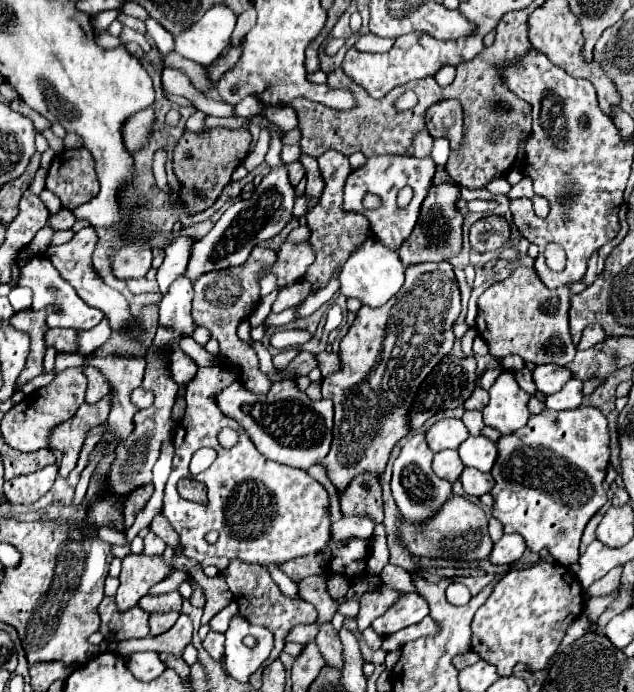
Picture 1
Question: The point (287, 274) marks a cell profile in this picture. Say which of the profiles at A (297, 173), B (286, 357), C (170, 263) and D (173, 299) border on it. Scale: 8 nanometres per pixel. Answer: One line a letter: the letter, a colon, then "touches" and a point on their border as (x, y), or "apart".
A: apart
B: apart
C: apart
D: apart

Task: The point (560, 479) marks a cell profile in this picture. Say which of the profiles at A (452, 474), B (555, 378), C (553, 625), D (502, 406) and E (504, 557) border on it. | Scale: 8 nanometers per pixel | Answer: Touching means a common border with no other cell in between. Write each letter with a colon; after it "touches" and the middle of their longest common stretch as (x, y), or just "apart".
A: apart
B: apart
C: touches (561, 563)
D: touches (519, 429)
E: touches (519, 535)

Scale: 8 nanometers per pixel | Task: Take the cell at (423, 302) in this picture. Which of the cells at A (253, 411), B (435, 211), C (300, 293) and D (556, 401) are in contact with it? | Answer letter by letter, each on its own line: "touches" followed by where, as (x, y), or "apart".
A: touches (332, 427)
B: touches (426, 262)
C: apart
D: apart

